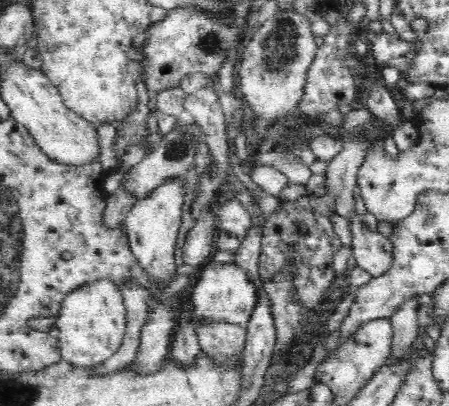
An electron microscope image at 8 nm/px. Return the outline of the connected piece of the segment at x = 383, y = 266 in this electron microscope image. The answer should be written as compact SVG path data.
M359 214L349 220L351 250L356 266L367 270L373 277L382 276L393 265L393 244L389 237L371 231Z

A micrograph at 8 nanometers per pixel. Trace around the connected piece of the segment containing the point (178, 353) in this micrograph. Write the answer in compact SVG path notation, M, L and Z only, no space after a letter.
M185 319L174 332L172 360L183 368L190 368L190 366L196 364L200 354L202 354L202 350L197 333L193 330L190 322Z

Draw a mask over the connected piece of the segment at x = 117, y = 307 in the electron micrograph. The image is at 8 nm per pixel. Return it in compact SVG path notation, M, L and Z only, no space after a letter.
M110 280L84 284L69 292L56 319L62 361L78 368L92 369L118 352L127 330L127 310L121 290Z

